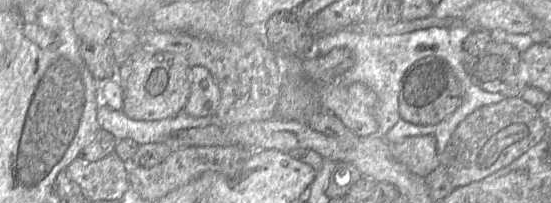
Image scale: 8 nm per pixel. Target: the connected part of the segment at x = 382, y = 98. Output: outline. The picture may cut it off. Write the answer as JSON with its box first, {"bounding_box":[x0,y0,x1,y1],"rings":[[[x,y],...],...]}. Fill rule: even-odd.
{"bounding_box":[314,25,506,156],"rings":[[[464,25],[454,28],[430,27],[404,34],[386,36],[359,34],[350,30],[341,30],[335,34],[314,38],[314,51],[319,55],[325,55],[335,48],[343,47],[350,49],[354,53],[354,65],[338,81],[346,85],[355,82],[363,83],[377,95],[374,116],[379,124],[379,129],[375,135],[370,136],[379,136],[388,143],[394,143],[412,136],[433,135],[436,138],[437,153],[441,156],[453,132],[469,114],[482,106],[499,103],[506,98],[502,94],[483,90],[475,85],[467,75],[463,66],[465,54],[463,42],[472,31],[472,29]],[[428,50],[432,50],[433,55],[441,57],[448,62],[461,82],[463,102],[452,115],[440,123],[434,125],[415,125],[403,120],[400,116],[400,86],[406,71],[415,62],[421,60],[424,57],[424,52]]]}

